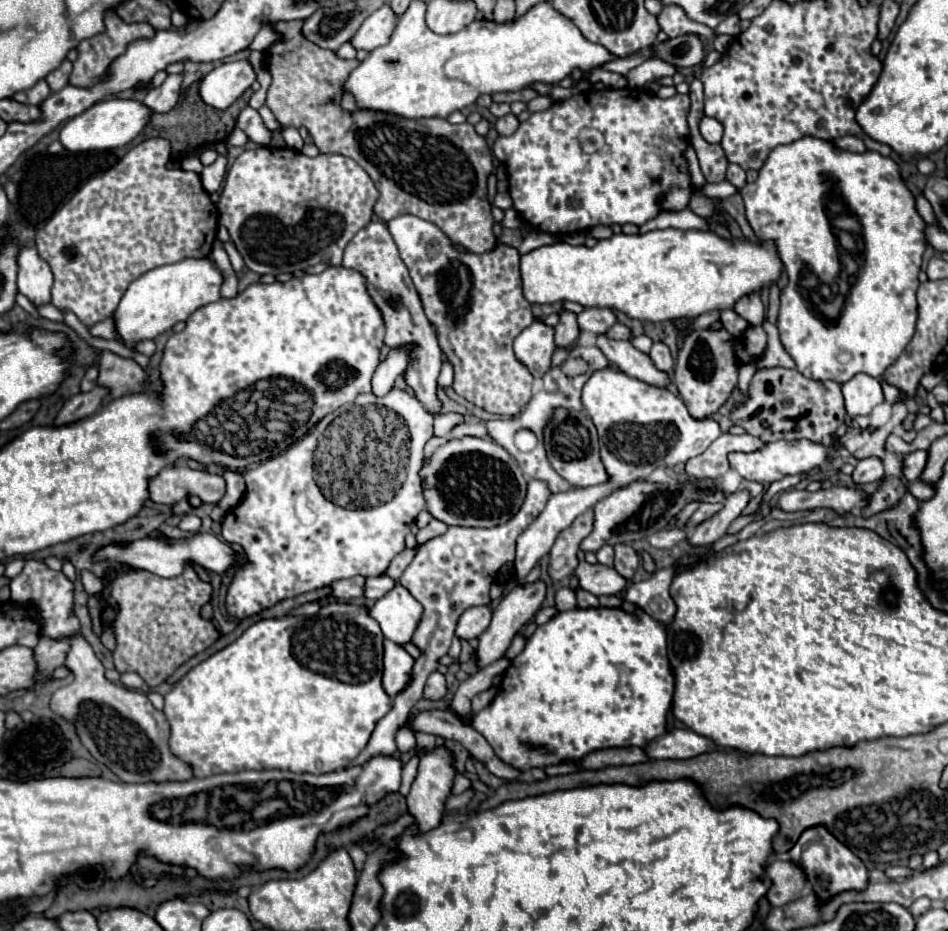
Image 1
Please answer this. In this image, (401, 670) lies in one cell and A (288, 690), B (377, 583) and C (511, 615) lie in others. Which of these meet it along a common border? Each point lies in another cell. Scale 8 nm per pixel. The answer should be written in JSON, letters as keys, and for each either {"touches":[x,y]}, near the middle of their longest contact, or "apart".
{"A":{"touches":[382,672]},"B":"apart","C":"apart"}

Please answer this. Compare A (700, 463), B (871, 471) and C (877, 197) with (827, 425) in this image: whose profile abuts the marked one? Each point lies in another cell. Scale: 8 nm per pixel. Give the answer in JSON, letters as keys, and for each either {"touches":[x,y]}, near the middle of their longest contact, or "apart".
{"A":{"touches":[755,436]},"B":"apart","C":{"touches":[817,379]}}

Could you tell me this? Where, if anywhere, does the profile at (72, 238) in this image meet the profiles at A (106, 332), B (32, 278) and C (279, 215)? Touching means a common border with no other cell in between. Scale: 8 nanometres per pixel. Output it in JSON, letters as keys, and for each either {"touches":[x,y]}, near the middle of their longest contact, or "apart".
{"A":{"touches":[100,321]},"B":{"touches":[49,269]},"C":{"touches":[217,214]}}

